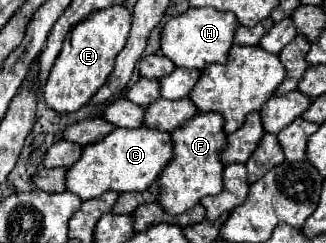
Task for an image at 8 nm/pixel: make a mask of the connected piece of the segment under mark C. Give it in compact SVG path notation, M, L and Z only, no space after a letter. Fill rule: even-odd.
M149 127L141 129L115 129L97 143L83 149L81 159L67 171L67 189L79 195L83 201L95 199L105 191L145 191L157 183L159 173L173 159L171 133L155 131Z

